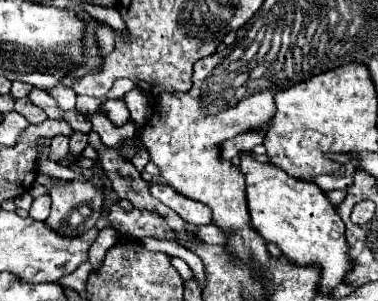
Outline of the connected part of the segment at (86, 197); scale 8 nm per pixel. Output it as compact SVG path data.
M38 173L36 183L40 183L44 189L48 189L52 197L52 213L46 219L46 223L58 231L60 235L82 235L82 231L88 231L96 225L96 221L102 215L102 203L104 203L104 181L98 177L92 177L88 181L68 181L66 185L52 183L52 177L46 173Z

